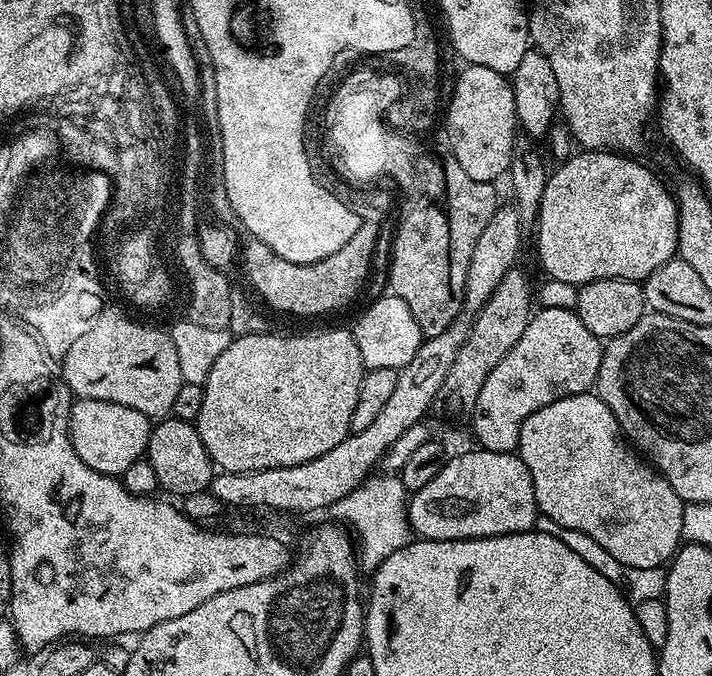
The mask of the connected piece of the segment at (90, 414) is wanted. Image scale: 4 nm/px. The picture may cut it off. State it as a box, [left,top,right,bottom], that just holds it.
[68,399,153,478]

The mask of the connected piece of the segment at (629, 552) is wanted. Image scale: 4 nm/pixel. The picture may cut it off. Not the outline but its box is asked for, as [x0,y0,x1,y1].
[518,391,686,568]

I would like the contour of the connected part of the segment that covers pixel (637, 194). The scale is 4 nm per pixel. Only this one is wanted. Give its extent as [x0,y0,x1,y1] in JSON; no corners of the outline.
[534,150,678,286]

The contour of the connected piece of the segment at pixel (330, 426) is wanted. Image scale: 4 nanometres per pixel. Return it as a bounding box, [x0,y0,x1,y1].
[194,327,366,472]

